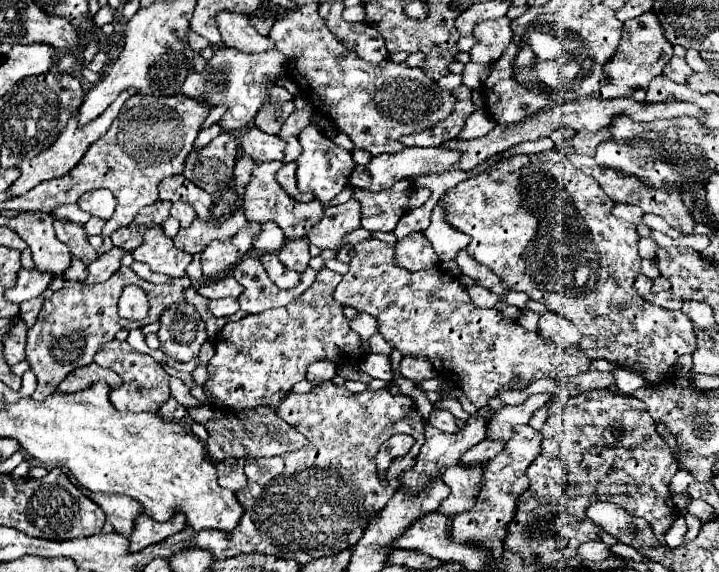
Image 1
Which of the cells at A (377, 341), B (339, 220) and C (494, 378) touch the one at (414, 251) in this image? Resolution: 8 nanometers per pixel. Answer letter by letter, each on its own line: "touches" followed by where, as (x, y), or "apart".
A: apart
B: apart
C: touches (407, 269)

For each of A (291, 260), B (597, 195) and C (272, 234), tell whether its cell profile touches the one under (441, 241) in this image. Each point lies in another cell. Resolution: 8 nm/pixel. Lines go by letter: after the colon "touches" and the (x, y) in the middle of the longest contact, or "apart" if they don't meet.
A: apart
B: touches (453, 225)
C: apart

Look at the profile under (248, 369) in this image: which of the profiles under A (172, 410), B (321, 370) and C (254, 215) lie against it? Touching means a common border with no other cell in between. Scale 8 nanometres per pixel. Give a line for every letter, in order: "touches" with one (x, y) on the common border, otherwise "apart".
A: apart
B: touches (320, 359)
C: apart

